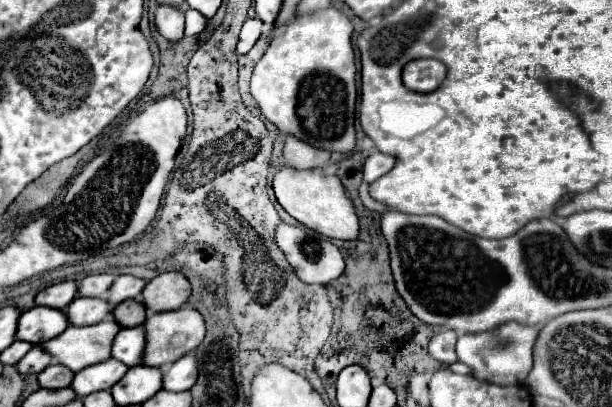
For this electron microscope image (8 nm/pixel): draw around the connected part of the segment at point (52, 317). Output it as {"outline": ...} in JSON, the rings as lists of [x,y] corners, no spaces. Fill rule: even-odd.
{"outline":[[[32,307],[20,315],[16,339],[38,345],[60,335],[66,327],[68,327],[68,321],[60,309]]]}

